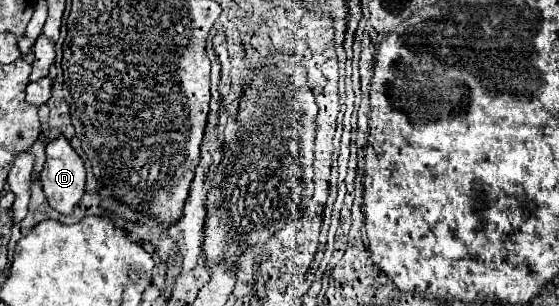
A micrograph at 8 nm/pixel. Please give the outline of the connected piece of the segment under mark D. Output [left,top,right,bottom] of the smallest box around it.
[39,137,85,215]

